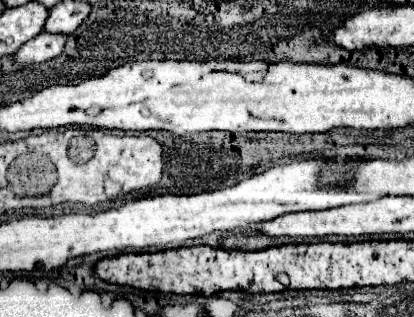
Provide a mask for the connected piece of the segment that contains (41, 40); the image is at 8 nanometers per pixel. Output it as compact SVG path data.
M44 30L36 38L20 46L20 50L16 52L16 60L20 60L22 64L40 64L52 60L60 56L66 38L66 34L50 34Z

